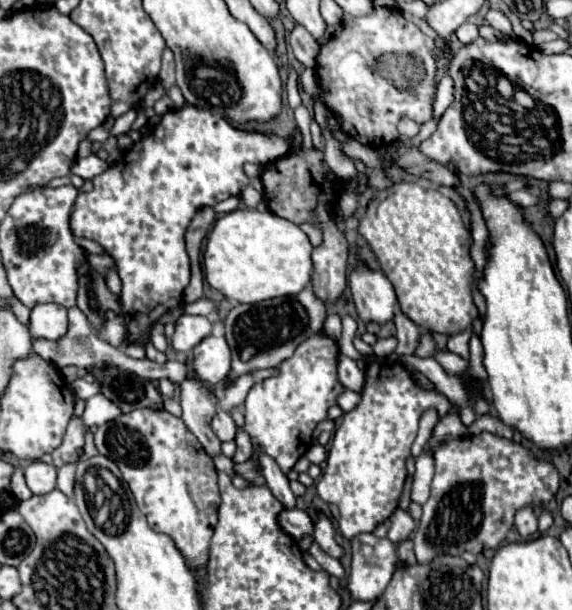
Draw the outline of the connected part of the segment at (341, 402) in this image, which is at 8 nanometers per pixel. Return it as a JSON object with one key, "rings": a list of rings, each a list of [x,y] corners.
{"rings":[[[345,391],[339,399],[337,399],[337,405],[343,409],[343,411],[351,411],[357,407],[357,403],[361,401],[361,393],[355,393],[355,391]]]}

